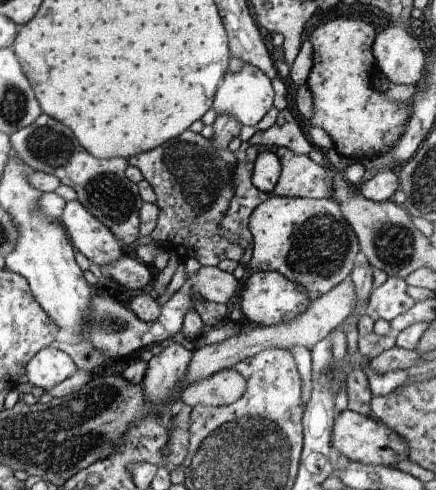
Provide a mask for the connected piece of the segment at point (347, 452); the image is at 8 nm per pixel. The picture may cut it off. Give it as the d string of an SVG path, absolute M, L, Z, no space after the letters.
M350 409L340 412L340 414L336 412L331 437L334 455L342 454L351 462L390 467L408 459L406 442L396 432L390 430L386 424L382 424L382 421L358 414Z

